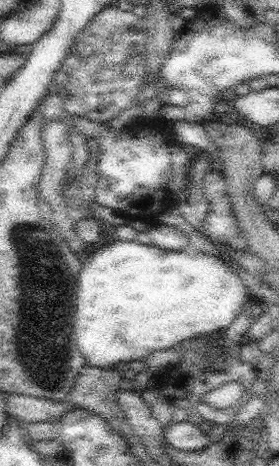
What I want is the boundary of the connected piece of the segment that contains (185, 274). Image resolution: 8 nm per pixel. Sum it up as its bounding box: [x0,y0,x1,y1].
[74,240,249,369]

